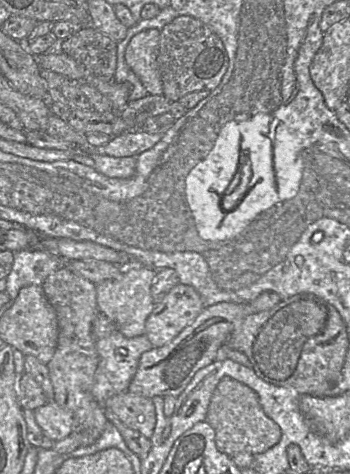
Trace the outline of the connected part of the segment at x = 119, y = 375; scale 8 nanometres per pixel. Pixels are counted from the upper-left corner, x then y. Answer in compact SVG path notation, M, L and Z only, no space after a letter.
M118 330L108 337L96 341L99 363L95 373L92 395L101 406L104 407L104 403L110 397L128 390L129 384L136 374L141 355L152 348L154 347L145 334L127 338Z

